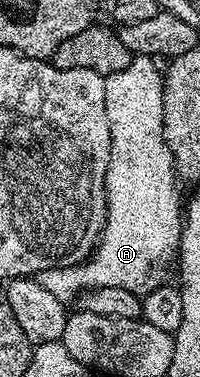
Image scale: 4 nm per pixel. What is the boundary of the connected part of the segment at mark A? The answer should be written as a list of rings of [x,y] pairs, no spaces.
[[[135,56],[123,70],[103,77],[105,82],[105,114],[109,118],[109,134],[111,135],[111,153],[107,167],[107,220],[103,224],[103,233],[94,252],[82,264],[74,264],[68,268],[50,268],[37,272],[34,280],[53,298],[64,302],[82,297],[99,287],[124,287],[125,290],[138,293],[140,287],[151,276],[151,267],[155,260],[167,256],[179,247],[179,236],[183,233],[183,216],[181,200],[175,189],[177,177],[173,154],[165,142],[163,133],[163,76],[161,68],[150,56]]]

